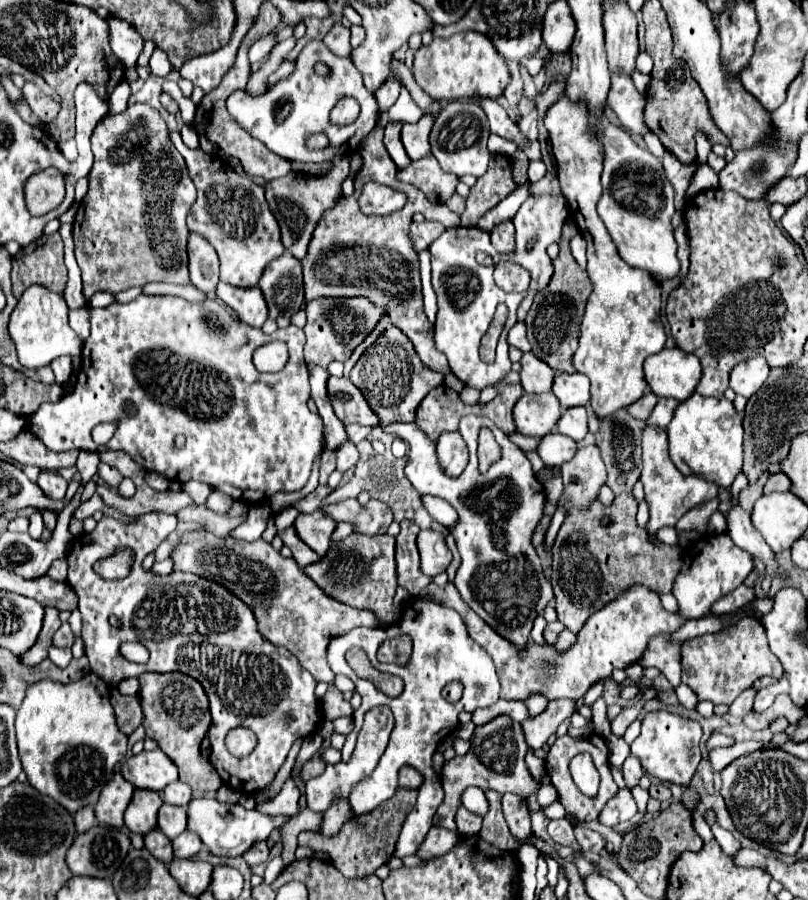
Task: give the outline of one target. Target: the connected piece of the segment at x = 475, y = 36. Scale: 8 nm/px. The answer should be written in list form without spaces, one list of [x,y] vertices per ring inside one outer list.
[[[462,31],[450,39],[434,37],[430,45],[422,45],[414,55],[412,75],[414,81],[436,101],[458,101],[474,97],[496,99],[510,83],[510,73],[504,57],[498,57],[498,51],[494,45],[490,45],[488,37],[482,37],[482,33],[474,31]]]

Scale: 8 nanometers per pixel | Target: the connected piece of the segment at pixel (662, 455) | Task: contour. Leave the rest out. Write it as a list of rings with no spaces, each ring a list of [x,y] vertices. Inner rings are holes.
[[[646,427],[644,429],[644,437],[642,437],[642,447],[644,447],[644,469],[642,469],[642,485],[644,485],[644,493],[646,493],[646,503],[650,509],[650,521],[646,531],[648,533],[656,533],[660,527],[674,527],[676,521],[690,511],[692,507],[698,507],[710,499],[714,499],[718,495],[718,487],[714,483],[708,483],[702,477],[684,477],[674,463],[668,457],[668,437],[666,431],[662,429],[654,429],[654,427]]]

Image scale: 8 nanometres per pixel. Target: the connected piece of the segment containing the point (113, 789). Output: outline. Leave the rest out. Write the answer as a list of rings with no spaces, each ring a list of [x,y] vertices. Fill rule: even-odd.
[[[116,773],[100,791],[100,799],[96,803],[96,819],[110,827],[122,827],[124,825],[124,811],[132,799],[134,787]]]

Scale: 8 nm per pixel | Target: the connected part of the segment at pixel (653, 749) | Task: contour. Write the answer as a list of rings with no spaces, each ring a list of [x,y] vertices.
[[[652,711],[646,713],[642,719],[642,731],[632,743],[632,755],[640,759],[642,769],[646,773],[658,777],[662,783],[690,785],[696,767],[702,759],[700,739],[702,739],[702,727],[698,721],[668,711]]]

